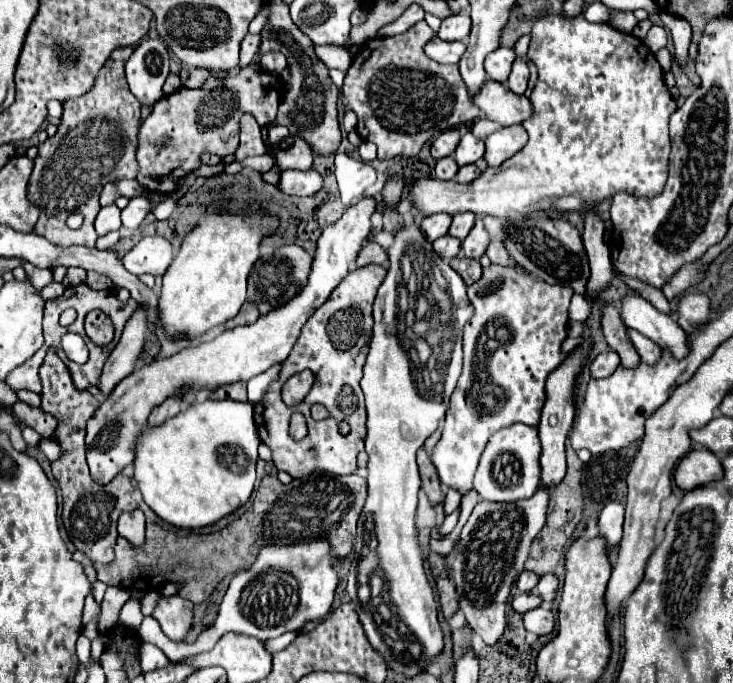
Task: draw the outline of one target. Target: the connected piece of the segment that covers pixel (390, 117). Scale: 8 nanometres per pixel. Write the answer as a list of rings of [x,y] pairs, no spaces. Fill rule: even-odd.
[[[425,20],[413,24],[407,32],[391,36],[391,38],[373,38],[367,40],[365,46],[353,56],[353,62],[347,70],[343,84],[343,104],[351,108],[357,116],[357,134],[363,140],[375,142],[379,148],[379,158],[389,160],[399,154],[417,156],[423,144],[429,138],[439,136],[441,132],[455,128],[459,124],[475,120],[475,106],[471,106],[471,96],[467,94],[467,86],[463,86],[463,78],[457,66],[443,66],[425,56],[423,46],[436,35]]]

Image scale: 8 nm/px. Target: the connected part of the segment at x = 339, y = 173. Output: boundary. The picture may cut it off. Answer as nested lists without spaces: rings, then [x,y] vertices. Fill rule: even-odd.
[[[347,154],[335,156],[335,177],[341,202],[349,207],[355,198],[361,198],[363,192],[375,184],[377,172],[371,164],[349,158]]]

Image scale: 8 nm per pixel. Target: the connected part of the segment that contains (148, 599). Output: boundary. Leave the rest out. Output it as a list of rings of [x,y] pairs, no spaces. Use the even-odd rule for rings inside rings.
[[[148,591],[141,599],[141,611],[144,616],[152,614],[162,594],[158,591]]]

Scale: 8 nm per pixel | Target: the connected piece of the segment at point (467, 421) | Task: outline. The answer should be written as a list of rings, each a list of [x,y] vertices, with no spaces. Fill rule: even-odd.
[[[491,264],[483,268],[481,280],[469,286],[467,294],[475,314],[463,332],[463,374],[451,394],[443,436],[431,450],[443,486],[453,486],[461,494],[473,486],[479,456],[491,434],[515,422],[539,424],[545,380],[565,360],[561,342],[567,336],[567,308],[573,290]],[[491,384],[499,388],[499,398],[495,398]]]

